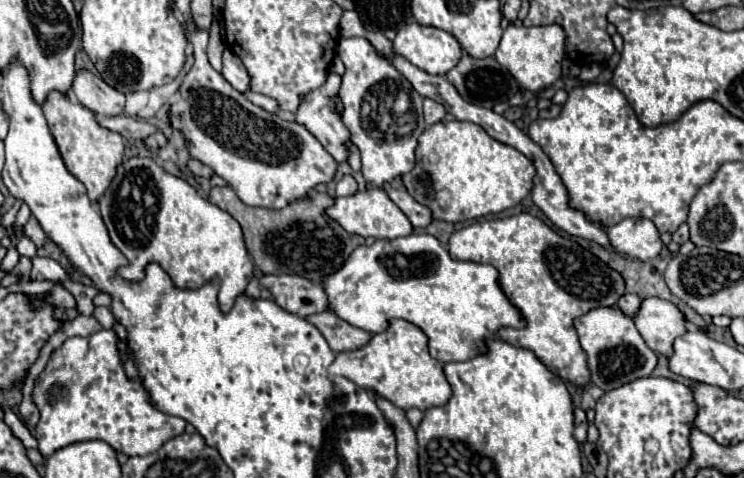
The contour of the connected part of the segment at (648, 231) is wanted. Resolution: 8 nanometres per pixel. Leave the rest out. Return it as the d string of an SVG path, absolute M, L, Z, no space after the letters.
M625 219L615 227L603 227L613 243L613 249L621 255L635 257L639 261L657 259L661 255L663 243L659 231L649 219Z

